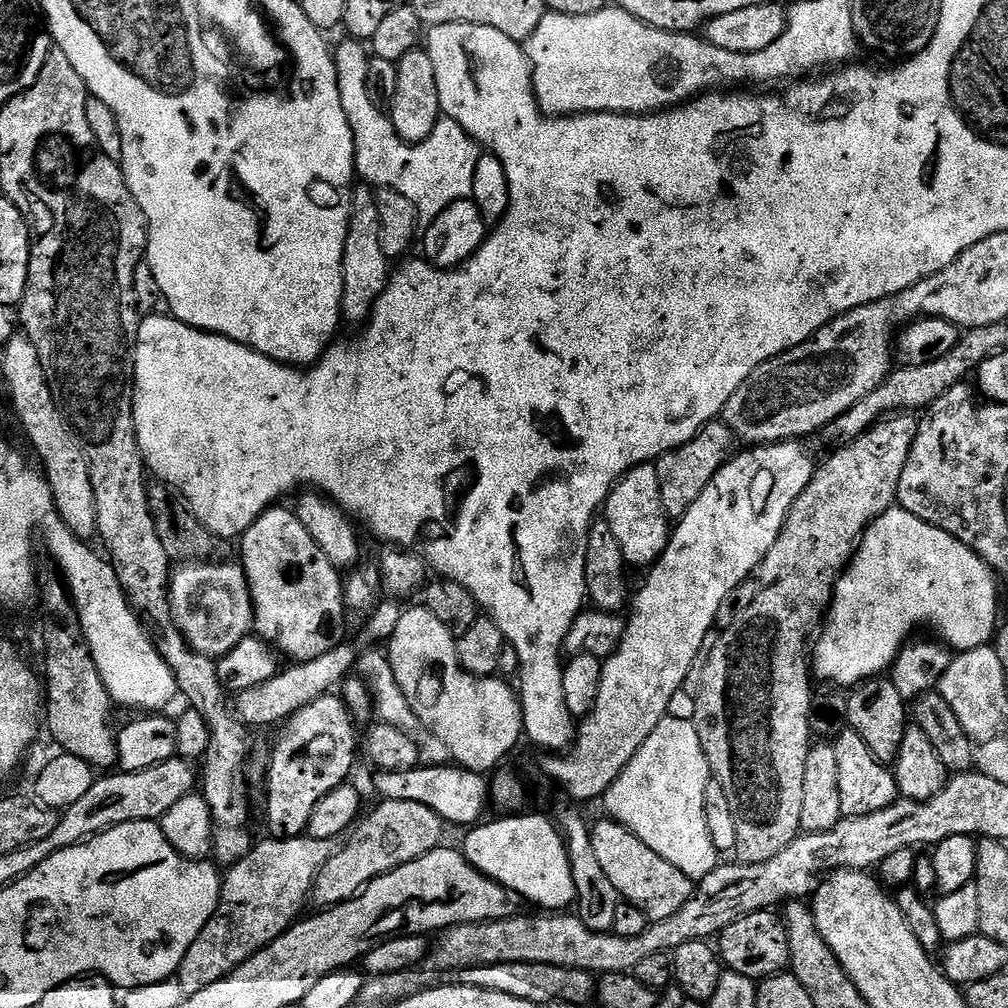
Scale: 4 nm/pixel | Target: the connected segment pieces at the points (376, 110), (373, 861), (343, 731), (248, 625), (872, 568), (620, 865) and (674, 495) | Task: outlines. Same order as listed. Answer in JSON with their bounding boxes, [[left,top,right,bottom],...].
[[334,38,482,222],[310,799,445,910],[264,694,358,840],[170,562,256,658],[810,506,1000,690],[591,818,693,922],[655,422,738,518]]

